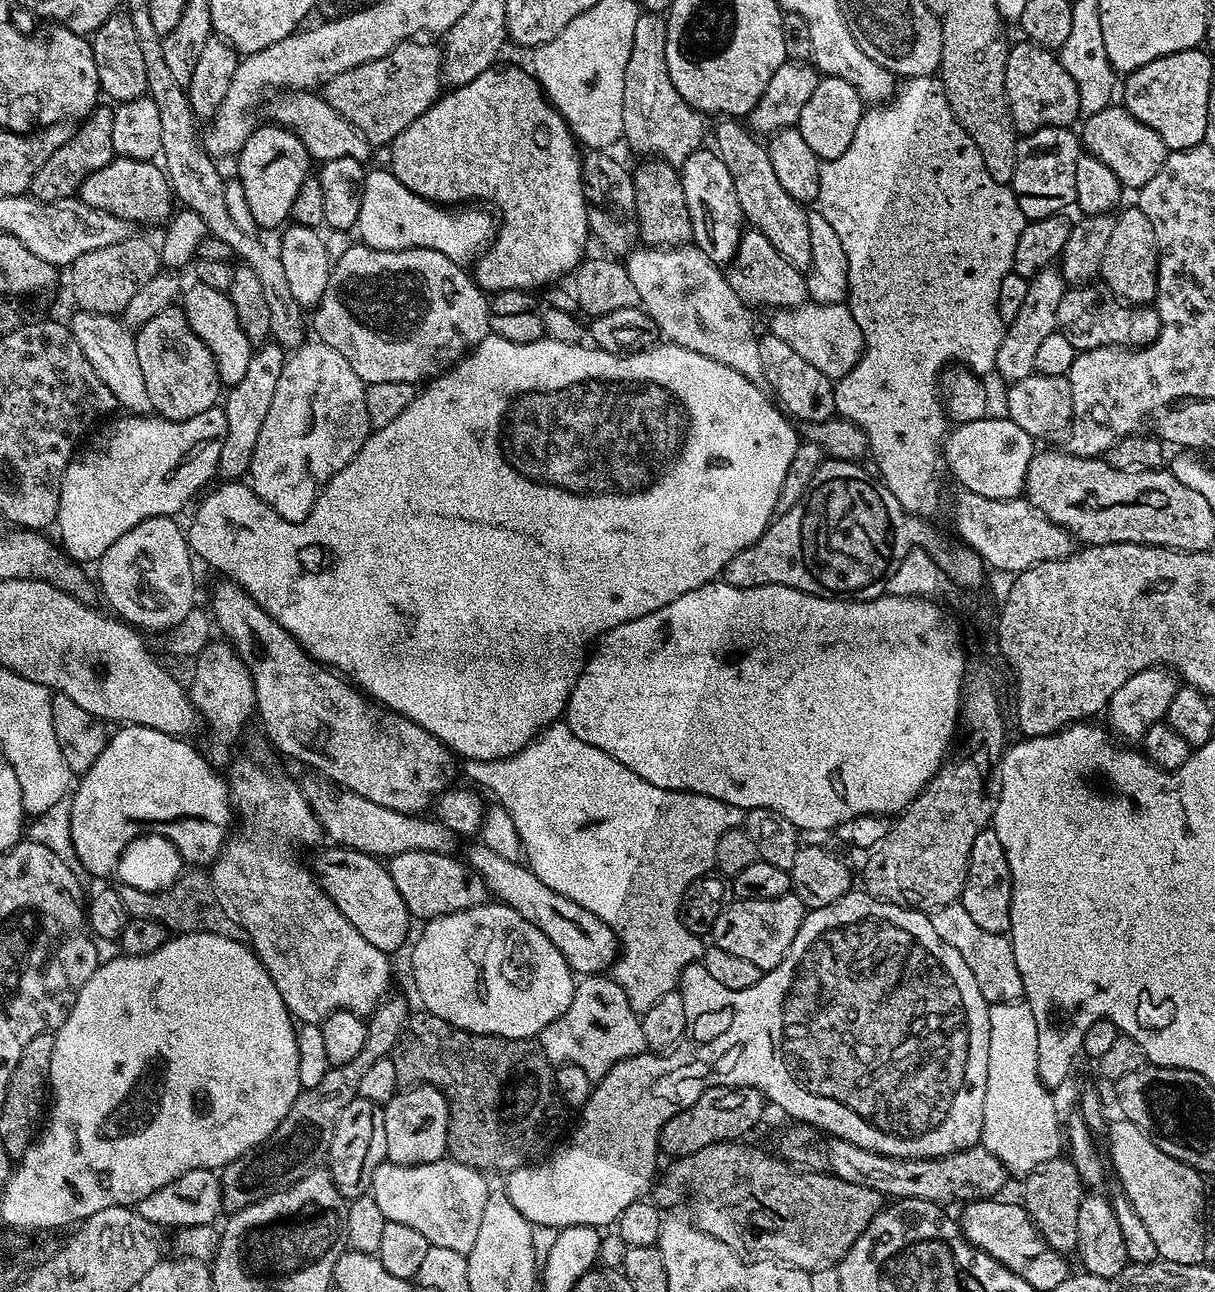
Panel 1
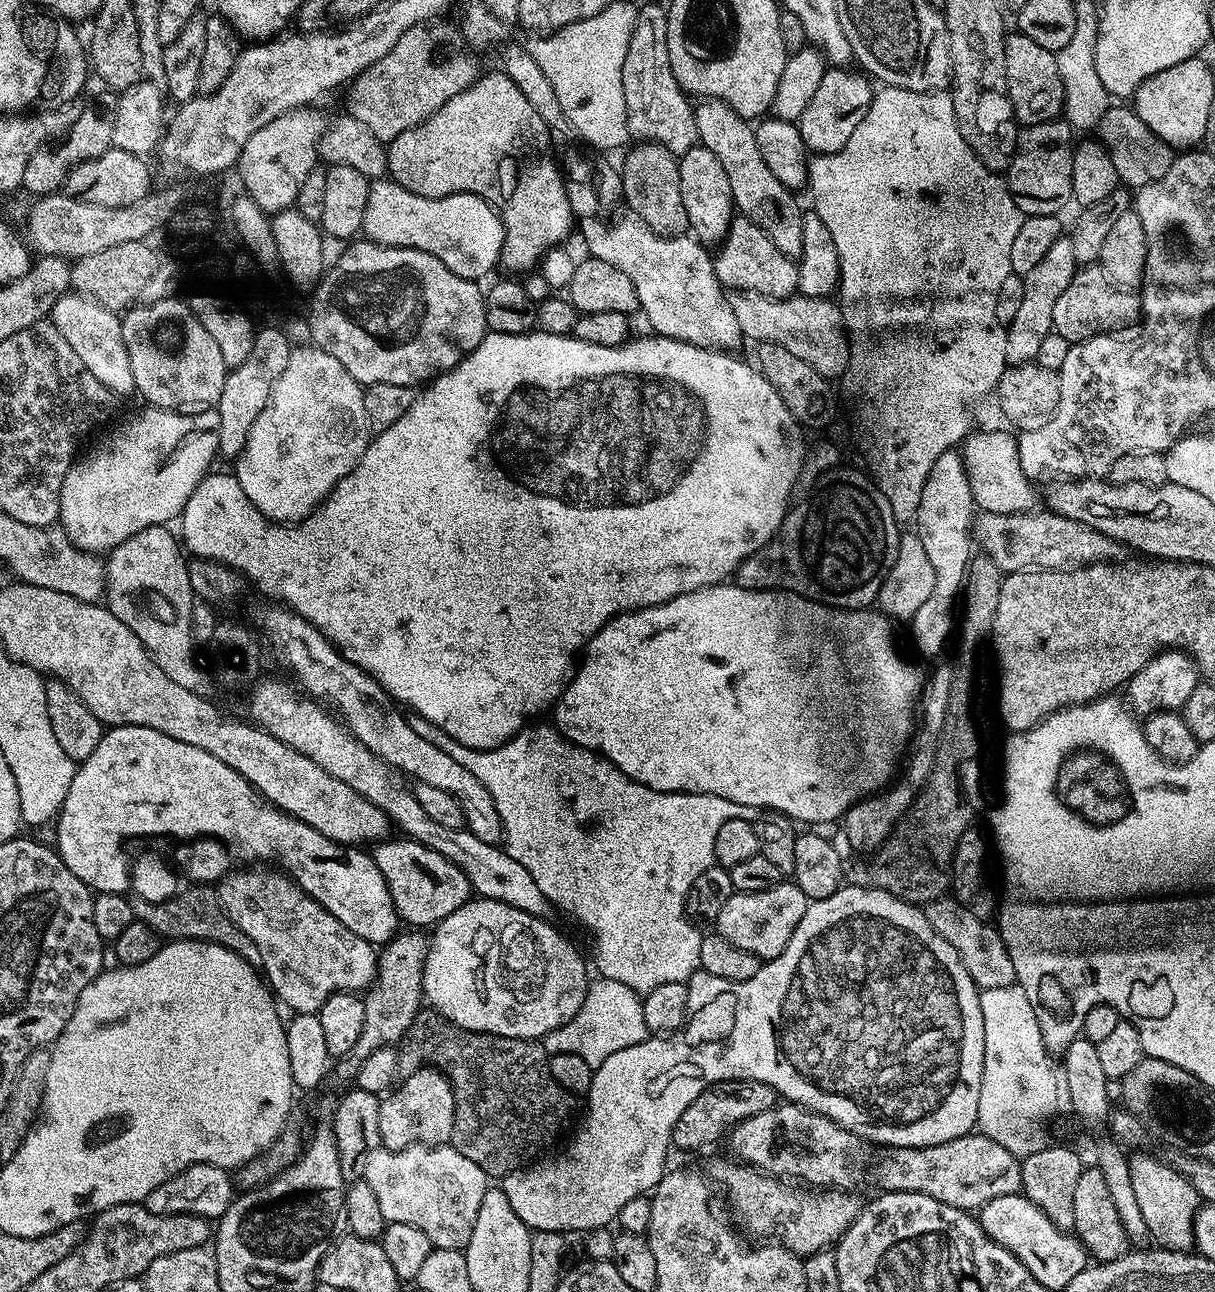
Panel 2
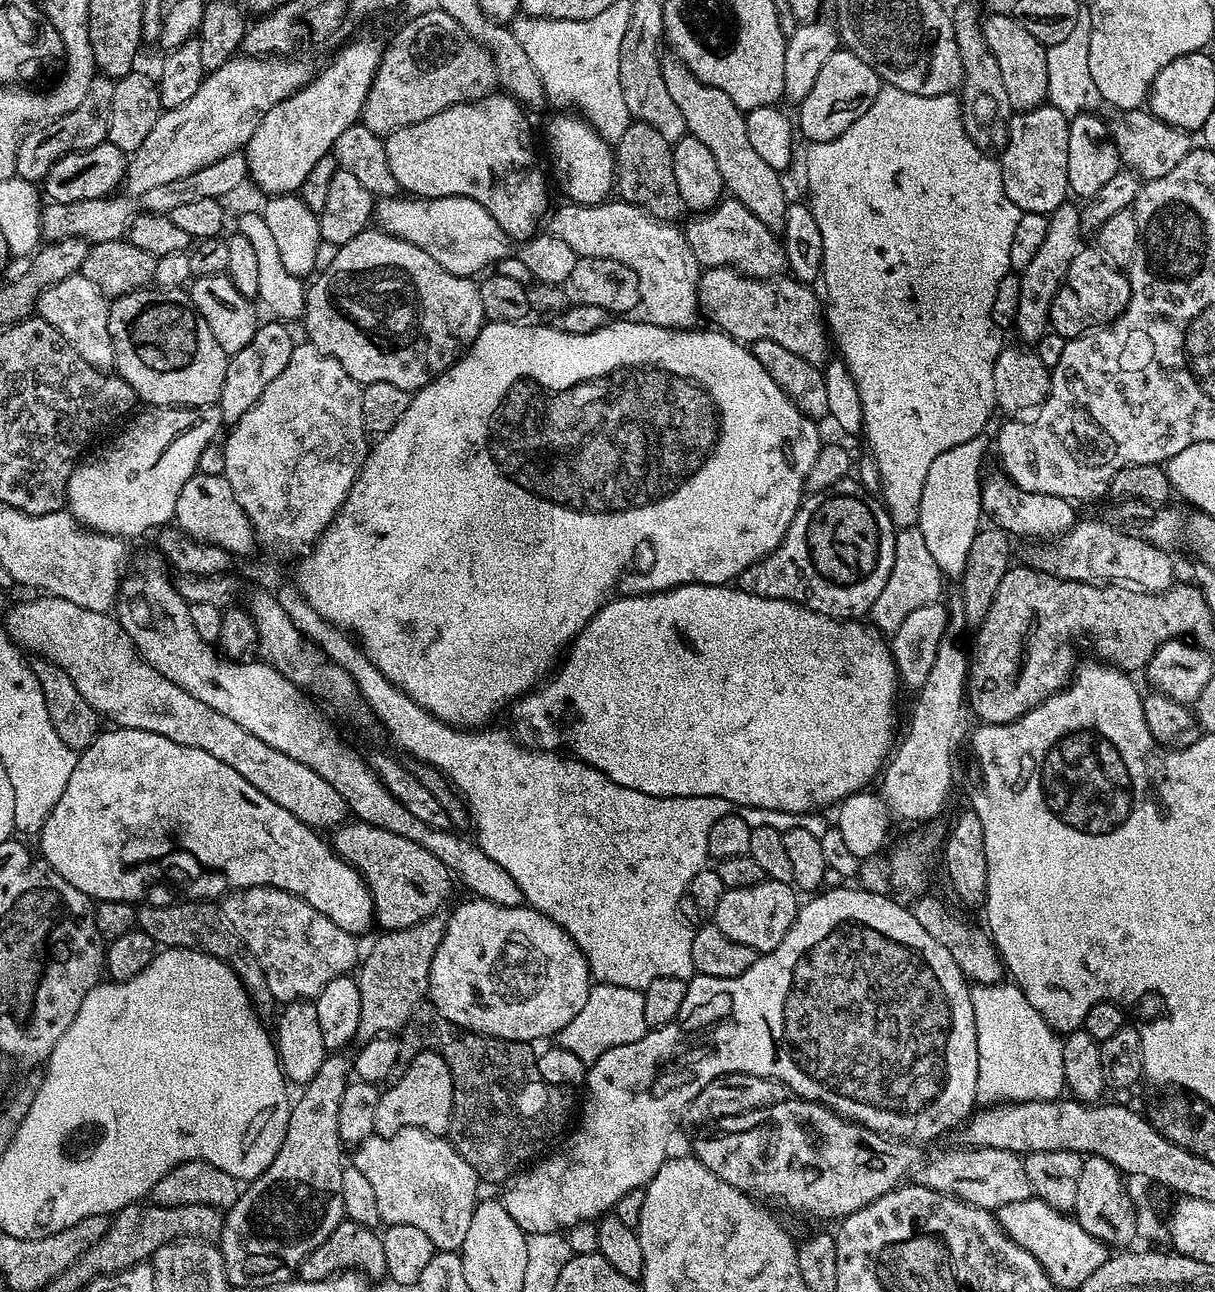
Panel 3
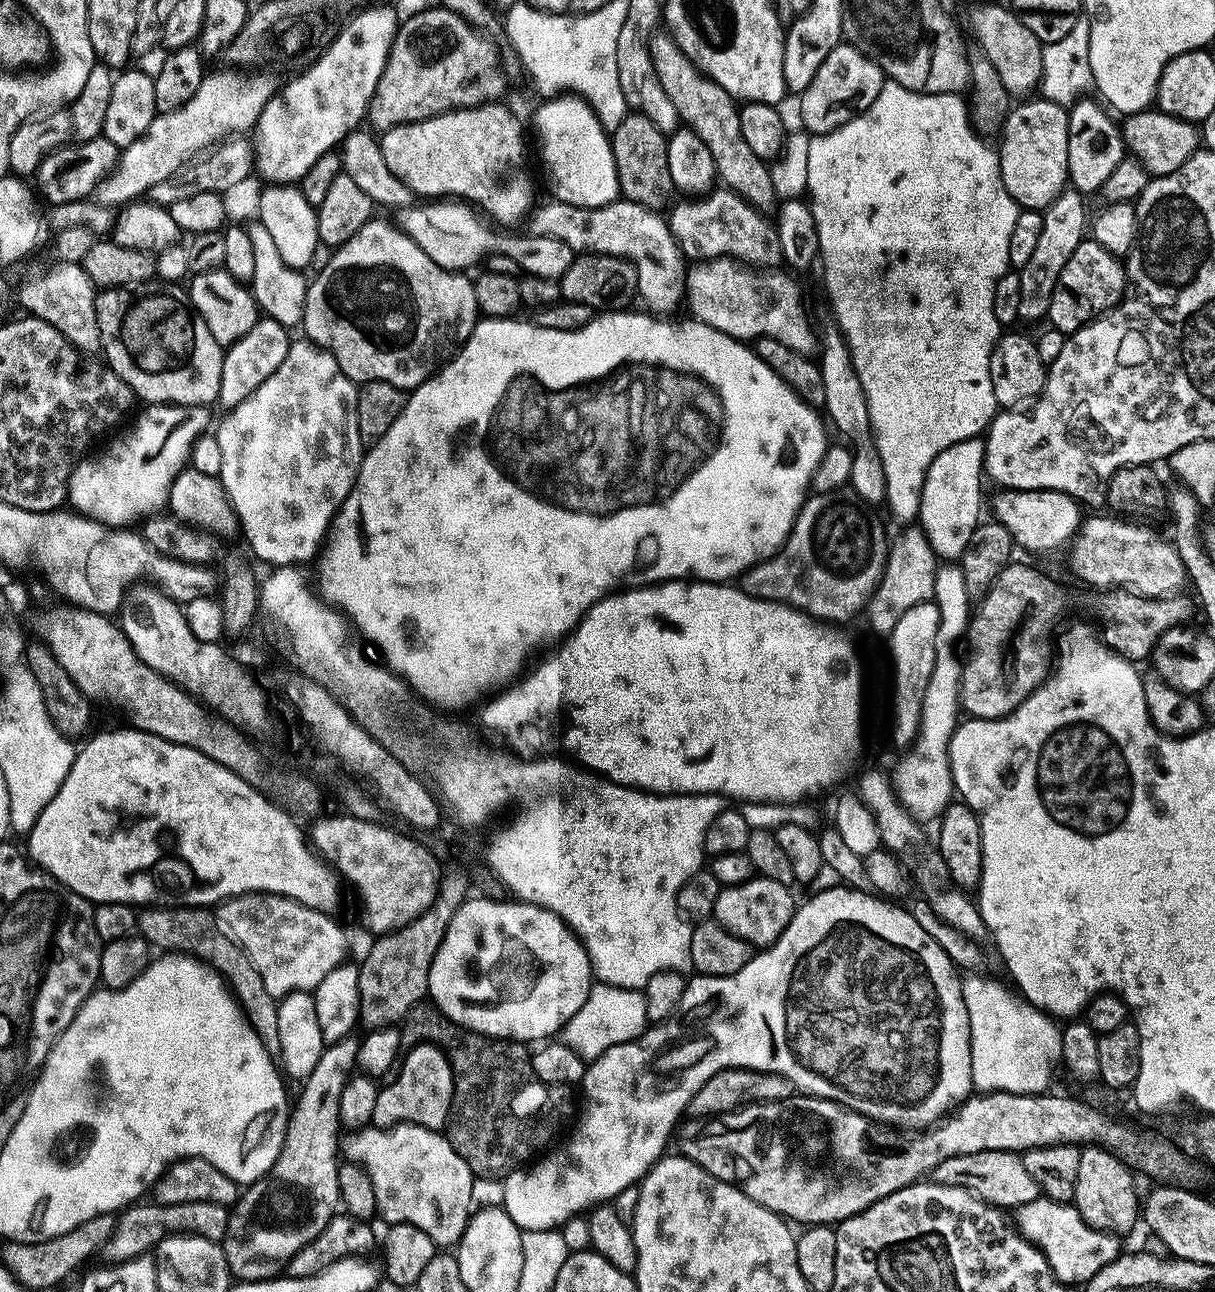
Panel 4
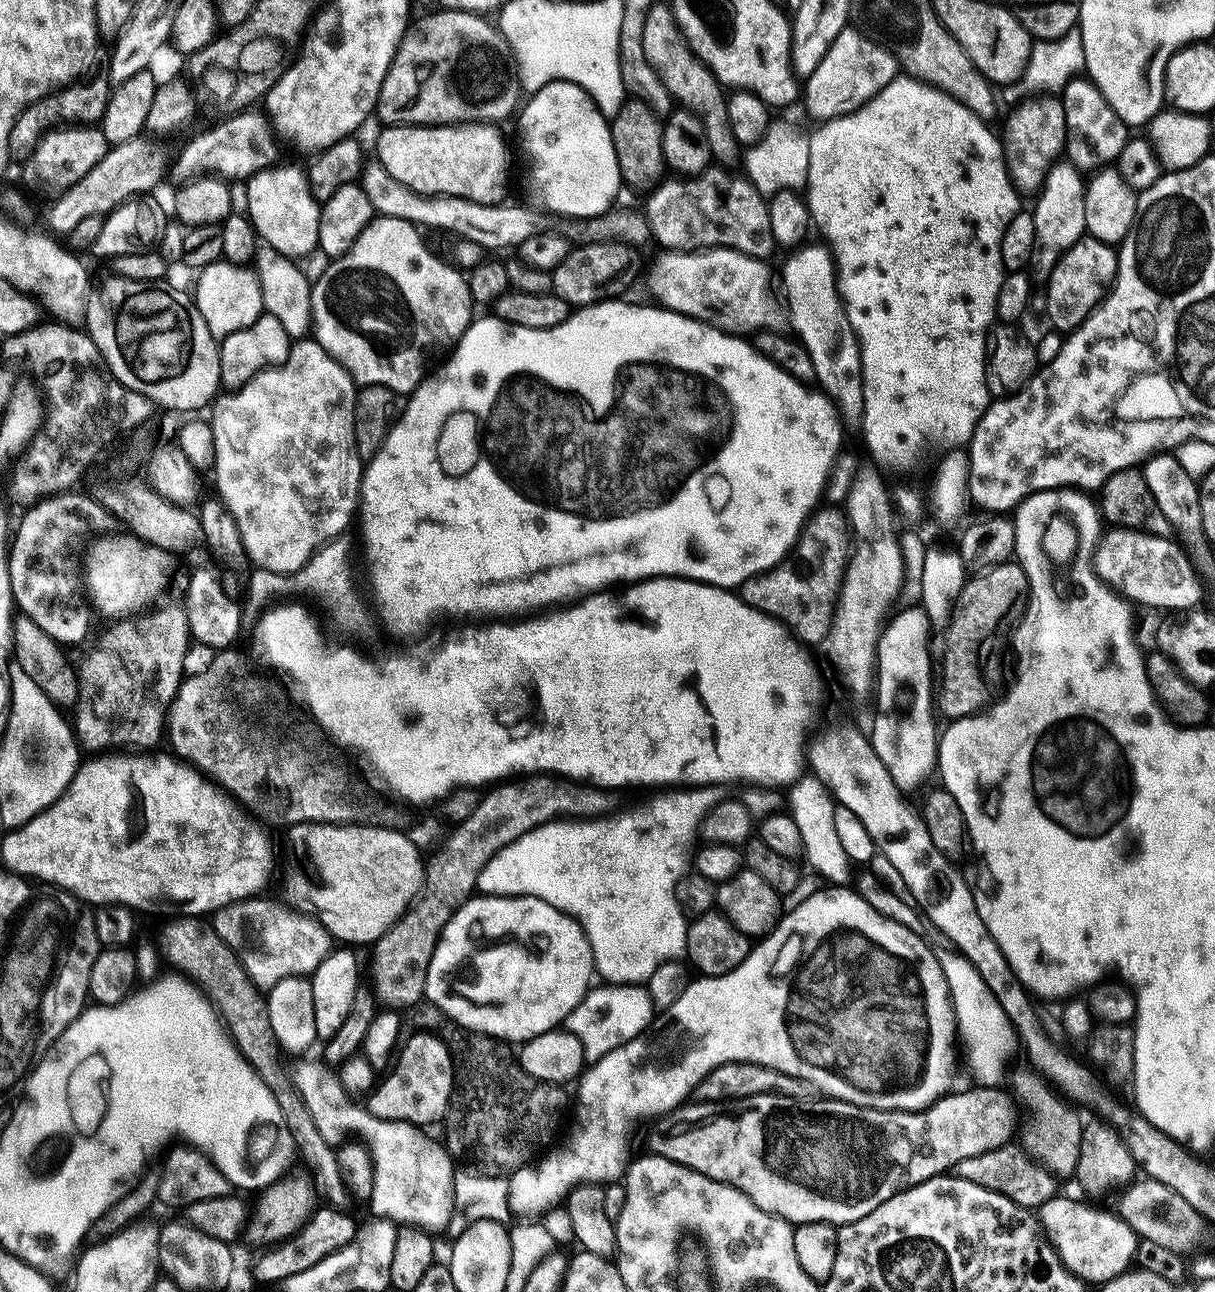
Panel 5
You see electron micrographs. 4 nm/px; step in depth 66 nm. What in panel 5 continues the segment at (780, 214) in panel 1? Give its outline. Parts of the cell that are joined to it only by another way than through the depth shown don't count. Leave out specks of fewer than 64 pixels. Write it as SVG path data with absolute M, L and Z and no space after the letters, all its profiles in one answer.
M653 3L646 14L646 23L642 30L642 50L646 54L646 62L650 62L654 74L662 78L662 86L666 86L673 101L683 111L694 113L702 122L706 138L710 142L713 161L720 166L732 166L736 159L739 161L742 145L734 138L734 130L730 130L728 96L725 89L716 75L692 52L692 47L686 42L667 3Z

